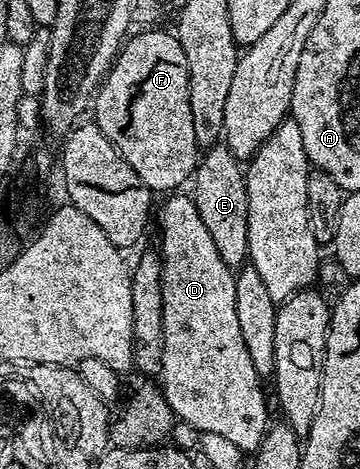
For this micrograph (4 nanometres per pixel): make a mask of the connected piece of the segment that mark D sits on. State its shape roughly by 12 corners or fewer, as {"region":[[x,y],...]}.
{"region":[[192,197],[161,206],[167,404],[256,452],[263,380]]}

